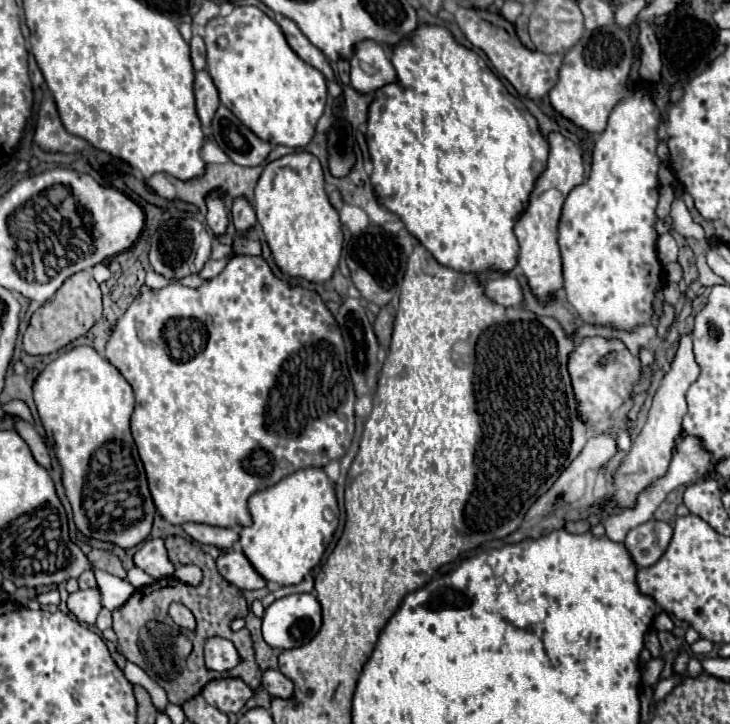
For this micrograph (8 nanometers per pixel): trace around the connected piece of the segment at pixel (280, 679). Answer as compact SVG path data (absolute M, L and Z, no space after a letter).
M268 669L262 675L262 687L272 697L280 697L280 699L292 699L294 697L294 685L292 685L292 681L288 677L284 677L280 671Z

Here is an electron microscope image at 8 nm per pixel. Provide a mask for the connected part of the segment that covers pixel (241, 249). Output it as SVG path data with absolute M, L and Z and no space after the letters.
M254 225L246 233L238 233L236 231L234 237L232 237L232 253L226 257L226 263L232 257L238 257L238 255L254 255L254 257L258 257L262 253L260 237L262 237L262 233L260 233L258 225Z

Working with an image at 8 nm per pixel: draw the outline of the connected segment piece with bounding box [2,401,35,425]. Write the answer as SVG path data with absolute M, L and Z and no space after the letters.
M11 401L2 405L2 409L10 414L15 414L20 416L29 423L35 424L34 418L28 408L28 406L23 401Z

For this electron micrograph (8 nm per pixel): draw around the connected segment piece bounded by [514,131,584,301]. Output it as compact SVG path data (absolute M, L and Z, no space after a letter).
M556 131L548 133L548 145L550 145L548 165L546 165L544 173L536 179L534 189L530 193L530 203L514 225L514 233L520 243L518 265L522 267L532 291L536 293L536 297L540 301L546 301L552 293L556 293L562 287L562 261L560 261L560 251L556 245L556 237L558 237L556 227L558 227L560 209L562 209L564 199L576 185L580 185L584 181L580 147Z

